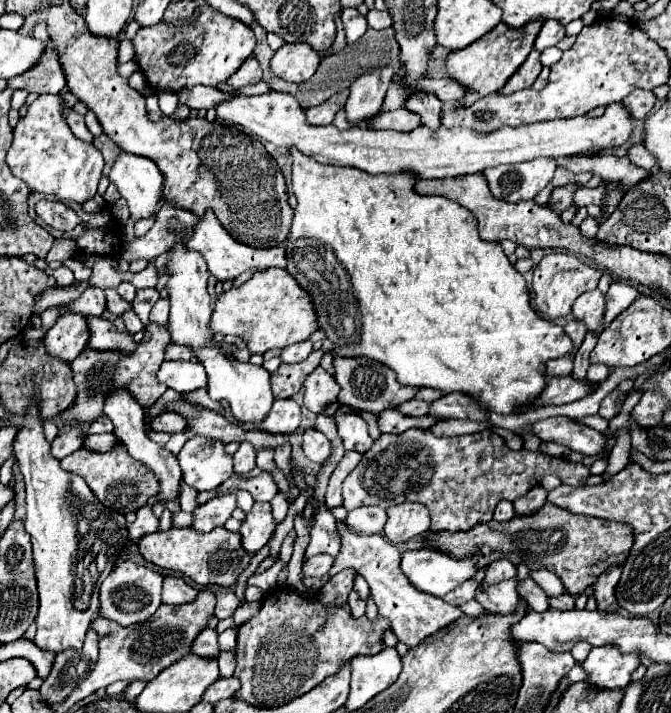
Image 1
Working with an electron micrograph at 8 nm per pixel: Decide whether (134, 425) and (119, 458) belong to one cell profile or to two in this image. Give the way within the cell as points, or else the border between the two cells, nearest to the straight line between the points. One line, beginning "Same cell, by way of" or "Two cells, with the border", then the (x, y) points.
Two cells, with the border (118, 442), (126, 446), (128, 453), (134, 459), (140, 460), (146, 467), (154, 470), (161, 485), (159, 496)

